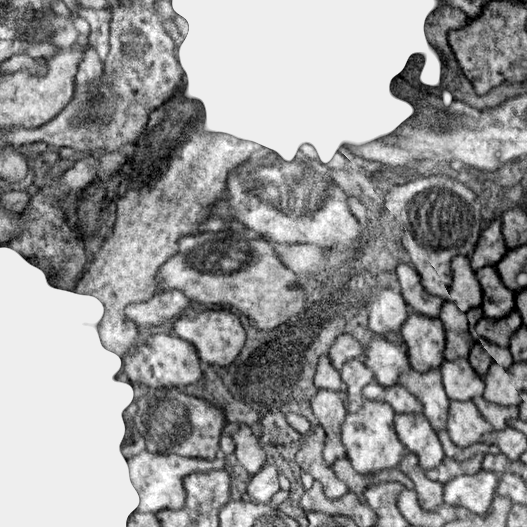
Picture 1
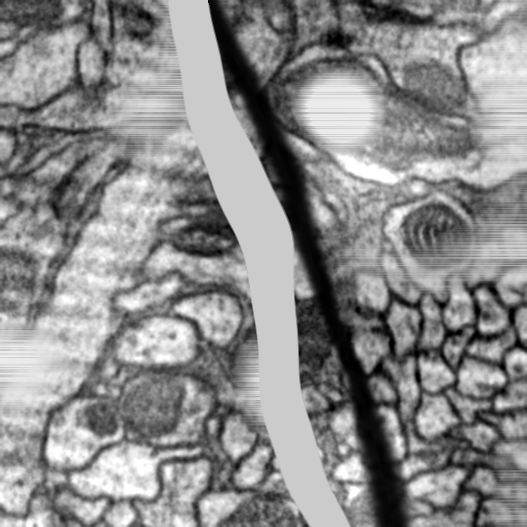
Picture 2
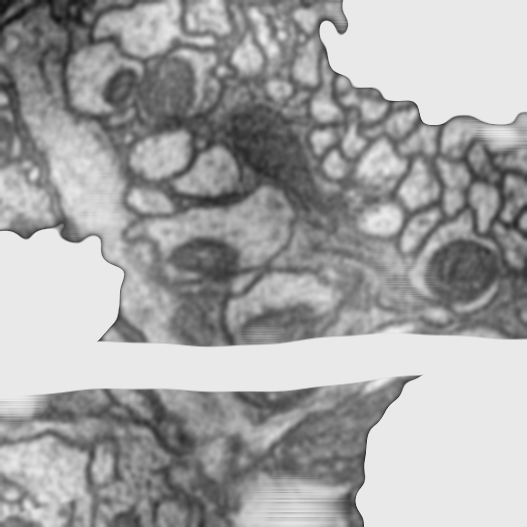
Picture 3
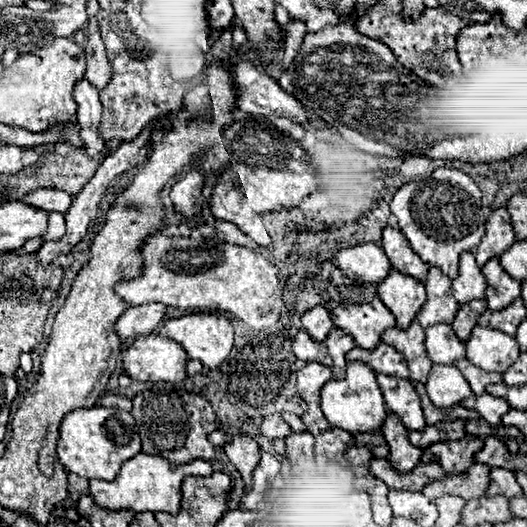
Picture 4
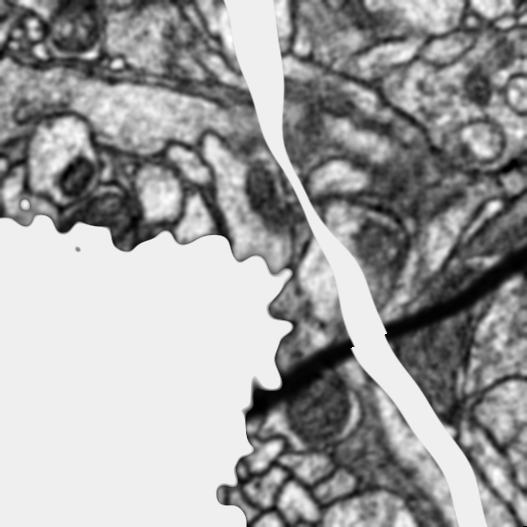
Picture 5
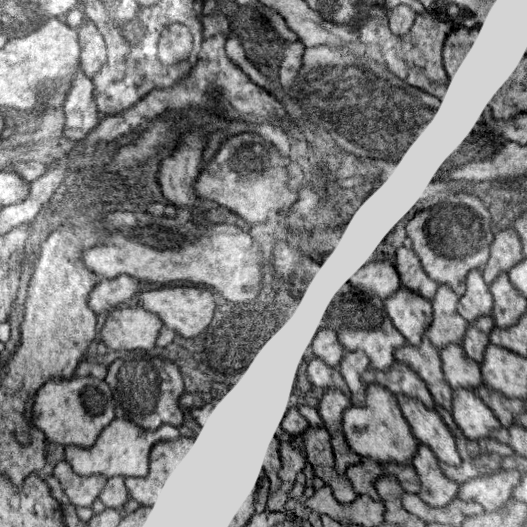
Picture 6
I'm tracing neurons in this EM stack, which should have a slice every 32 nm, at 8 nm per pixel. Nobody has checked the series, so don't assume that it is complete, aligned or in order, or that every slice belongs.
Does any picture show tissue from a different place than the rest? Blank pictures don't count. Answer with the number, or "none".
none

